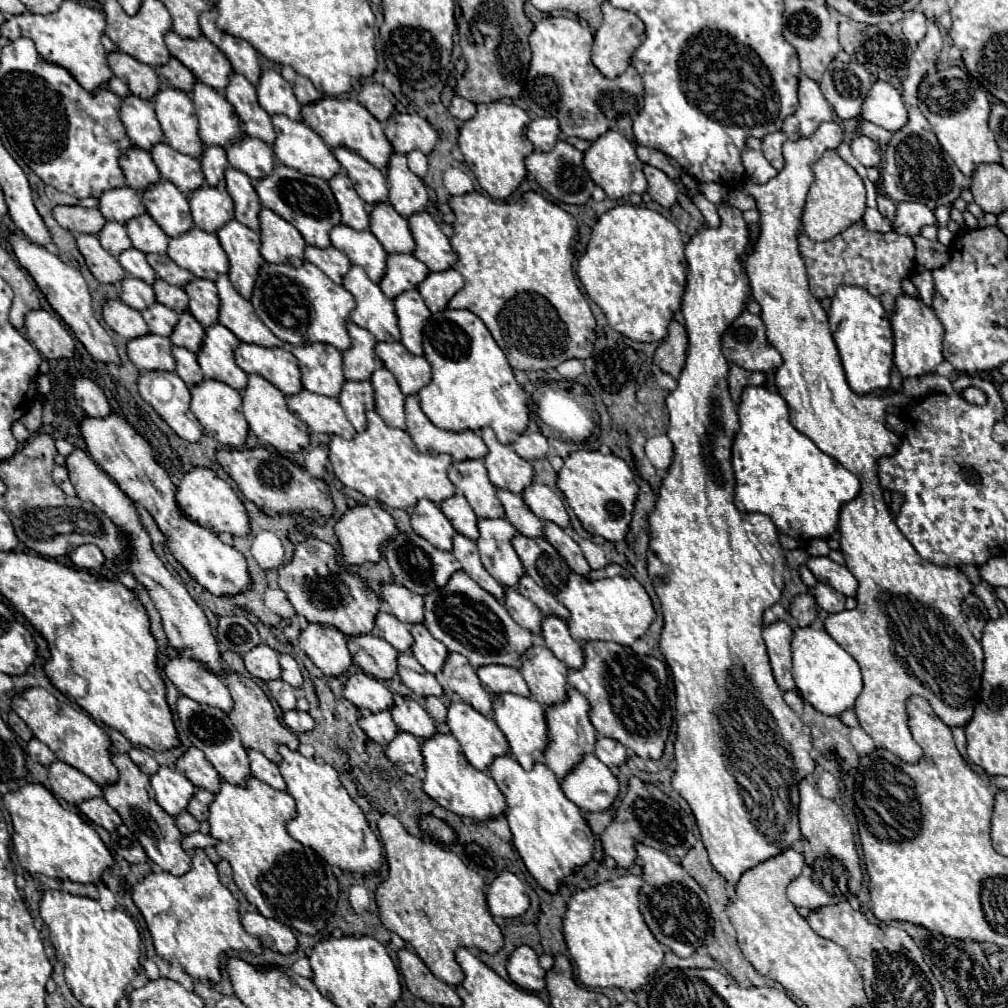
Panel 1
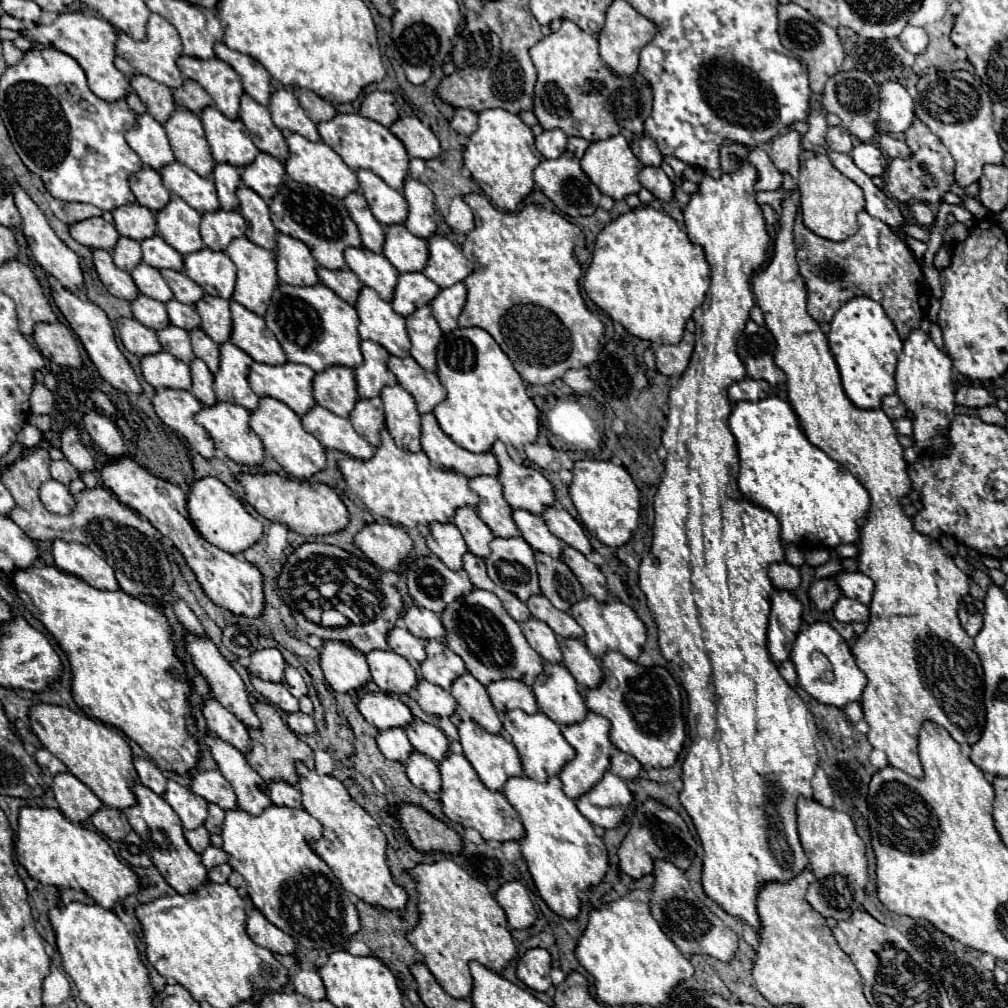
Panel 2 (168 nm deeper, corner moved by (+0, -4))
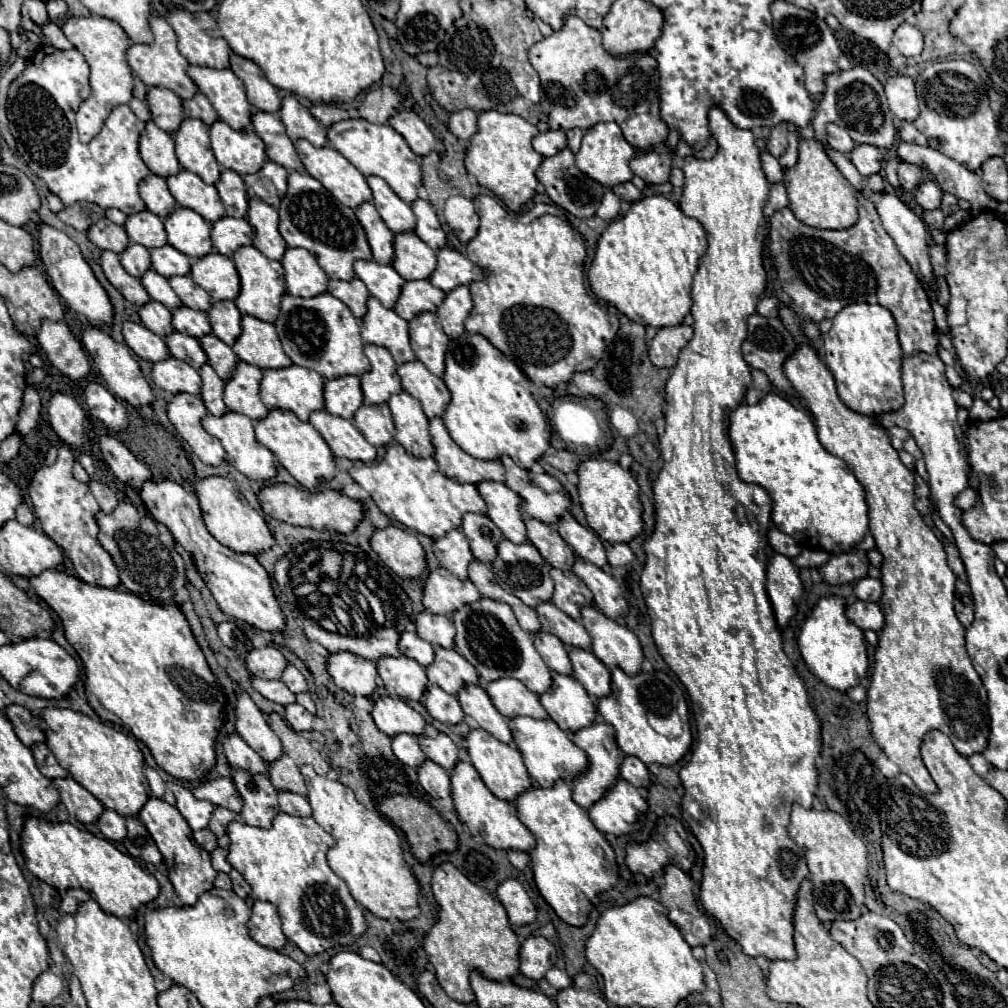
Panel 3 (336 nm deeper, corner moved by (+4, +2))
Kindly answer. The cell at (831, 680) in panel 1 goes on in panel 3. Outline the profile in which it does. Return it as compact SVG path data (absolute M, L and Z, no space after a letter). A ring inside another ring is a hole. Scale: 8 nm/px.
M825 597L815 605L811 617L801 627L797 645L807 669L837 691L847 691L859 685L869 671L863 633L845 617L845 601L841 597Z

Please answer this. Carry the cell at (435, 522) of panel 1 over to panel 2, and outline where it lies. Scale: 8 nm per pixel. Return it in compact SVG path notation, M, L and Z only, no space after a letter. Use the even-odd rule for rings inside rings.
M433 523L429 525L427 547L437 555L449 569L461 571L463 569L463 555L467 553L465 539L461 531L453 523Z

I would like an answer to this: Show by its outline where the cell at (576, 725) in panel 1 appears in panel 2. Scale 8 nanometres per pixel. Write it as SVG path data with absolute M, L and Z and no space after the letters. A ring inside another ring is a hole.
M591 711L587 713L587 717L581 723L561 727L563 737L577 751L575 759L569 761L559 773L559 779L563 781L563 791L567 797L577 801L581 795L591 791L593 785L597 785L603 779L603 775L609 771L609 761L611 761L611 753L613 753L613 745L609 741L609 729L611 729L609 721L605 721L605 717L591 713Z

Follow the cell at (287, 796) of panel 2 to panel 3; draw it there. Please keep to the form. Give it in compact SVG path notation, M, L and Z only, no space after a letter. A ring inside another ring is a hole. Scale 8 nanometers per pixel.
M279 791L279 809L289 815L299 815L299 817L309 817L311 807L307 797L291 793L291 791Z

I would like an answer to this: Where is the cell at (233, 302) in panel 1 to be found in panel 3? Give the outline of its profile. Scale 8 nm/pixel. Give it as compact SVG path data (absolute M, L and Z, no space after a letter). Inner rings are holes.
M241 315L241 335L233 343L233 351L241 361L257 365L259 369L291 365L291 359L283 353L275 325L251 315Z

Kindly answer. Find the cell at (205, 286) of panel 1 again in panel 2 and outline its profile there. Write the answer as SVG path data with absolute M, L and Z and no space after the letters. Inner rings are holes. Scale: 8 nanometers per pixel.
M205 295L195 307L197 307L197 311L199 311L201 319L203 319L201 329L219 345L229 341L229 333L233 329L229 301L221 299L221 297Z

